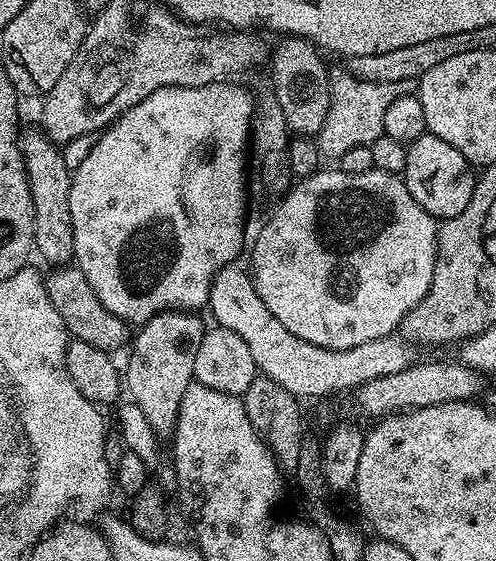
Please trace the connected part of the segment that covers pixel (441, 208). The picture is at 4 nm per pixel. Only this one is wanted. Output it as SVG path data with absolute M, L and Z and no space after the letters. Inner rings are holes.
M426 131L419 135L419 139L408 142L407 167L403 180L407 191L411 191L411 199L415 199L415 203L419 203L423 211L438 219L444 219L459 215L459 211L463 211L463 207L471 203L475 173L469 160L459 155L459 151L451 147L451 143L443 143L443 139Z

